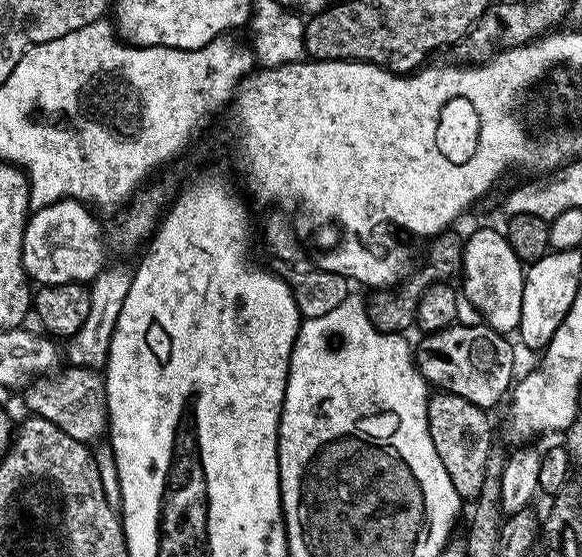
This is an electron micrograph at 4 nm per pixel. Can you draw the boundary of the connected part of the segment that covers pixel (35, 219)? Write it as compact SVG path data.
M60 200L46 208L38 208L25 223L23 234L23 266L34 285L85 284L96 280L106 267L105 240L101 237L101 224L96 220L94 209L79 200Z

